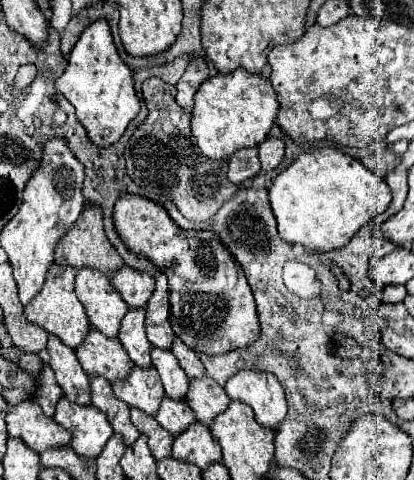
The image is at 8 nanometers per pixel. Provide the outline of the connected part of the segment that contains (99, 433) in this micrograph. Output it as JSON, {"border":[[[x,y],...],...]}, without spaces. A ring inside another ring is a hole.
{"border":[[[62,397],[56,405],[54,421],[72,433],[72,449],[82,457],[98,457],[106,441],[114,435],[106,415],[94,405],[76,405]]]}

